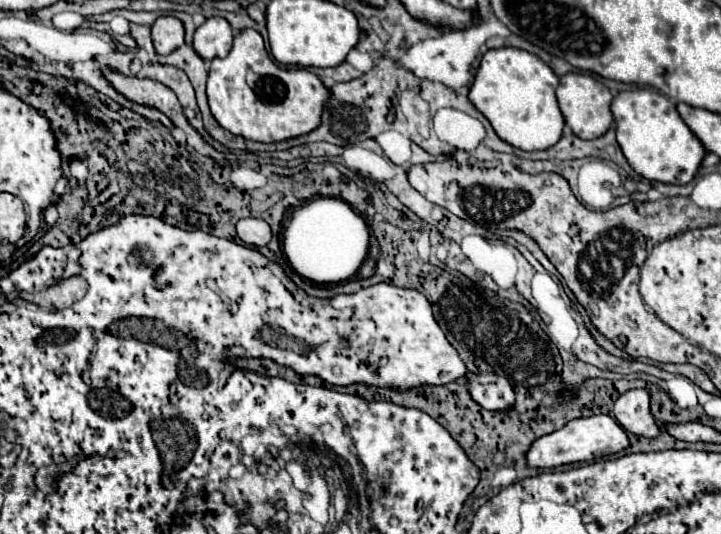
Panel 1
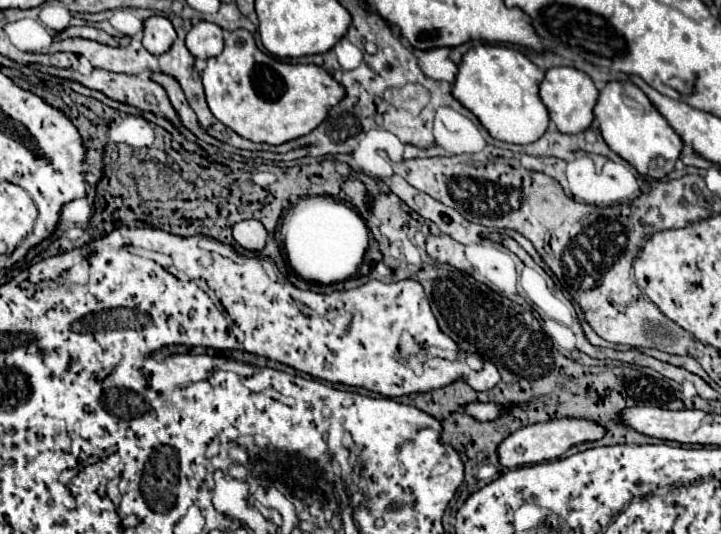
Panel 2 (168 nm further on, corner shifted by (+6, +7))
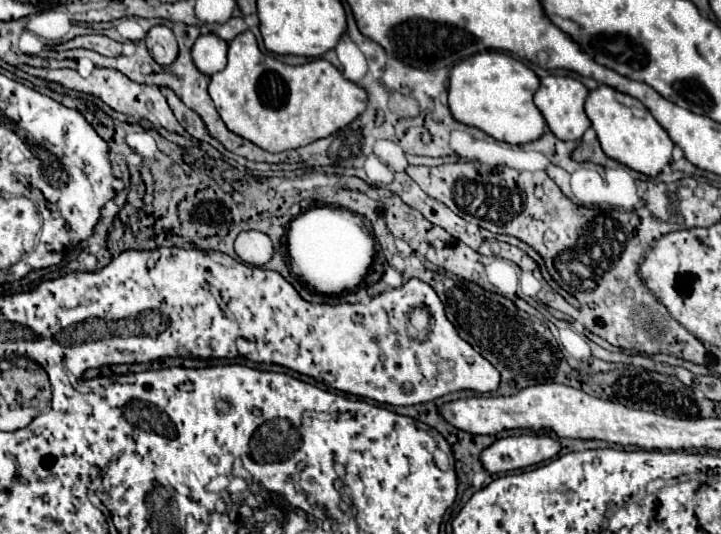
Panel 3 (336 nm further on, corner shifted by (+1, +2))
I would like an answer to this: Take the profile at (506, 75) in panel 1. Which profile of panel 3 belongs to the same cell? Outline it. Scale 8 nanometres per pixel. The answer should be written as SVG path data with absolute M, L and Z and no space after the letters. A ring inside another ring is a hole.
M483 51L463 59L451 69L449 109L457 121L477 127L501 143L523 145L545 133L545 119L533 103L537 87L539 77L521 60L504 51Z

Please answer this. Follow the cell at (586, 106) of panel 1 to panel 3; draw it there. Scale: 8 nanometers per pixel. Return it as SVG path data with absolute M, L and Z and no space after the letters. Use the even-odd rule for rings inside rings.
M549 75L541 79L541 87L535 93L535 105L543 113L549 129L563 141L579 141L583 133L591 127L589 117L585 115L585 99L589 95L589 89L573 77L559 77L559 75Z

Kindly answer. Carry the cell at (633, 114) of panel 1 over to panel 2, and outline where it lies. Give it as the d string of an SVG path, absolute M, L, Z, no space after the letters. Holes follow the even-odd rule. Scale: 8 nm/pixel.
M608 82L600 90L598 102L594 106L594 116L598 120L600 134L610 150L632 164L642 176L662 180L672 172L684 144L638 86L632 82Z

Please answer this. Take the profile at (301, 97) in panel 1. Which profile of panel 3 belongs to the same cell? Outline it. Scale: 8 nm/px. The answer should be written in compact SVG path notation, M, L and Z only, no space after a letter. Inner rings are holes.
M243 31L229 43L229 63L223 71L211 75L209 95L215 101L217 113L223 123L235 135L255 143L257 147L269 153L281 153L289 149L299 149L309 145L321 137L329 137L337 129L347 127L357 115L363 113L367 105L367 93L357 83L345 79L329 61L317 59L299 67L285 65L265 53L259 51L255 35L251 31Z

